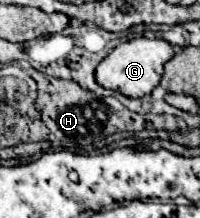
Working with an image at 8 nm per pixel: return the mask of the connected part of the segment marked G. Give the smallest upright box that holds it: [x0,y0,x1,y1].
[96,37,174,99]

